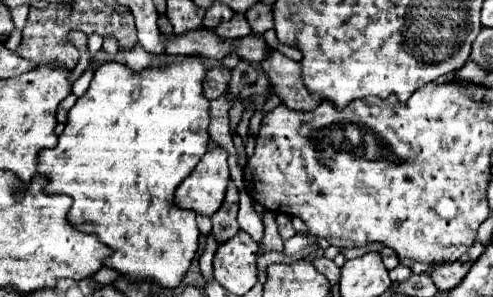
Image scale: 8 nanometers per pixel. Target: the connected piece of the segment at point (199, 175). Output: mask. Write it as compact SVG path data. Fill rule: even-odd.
M216 146L202 156L192 174L176 188L174 202L180 204L180 208L192 208L198 214L212 216L224 202L228 184L228 152Z

